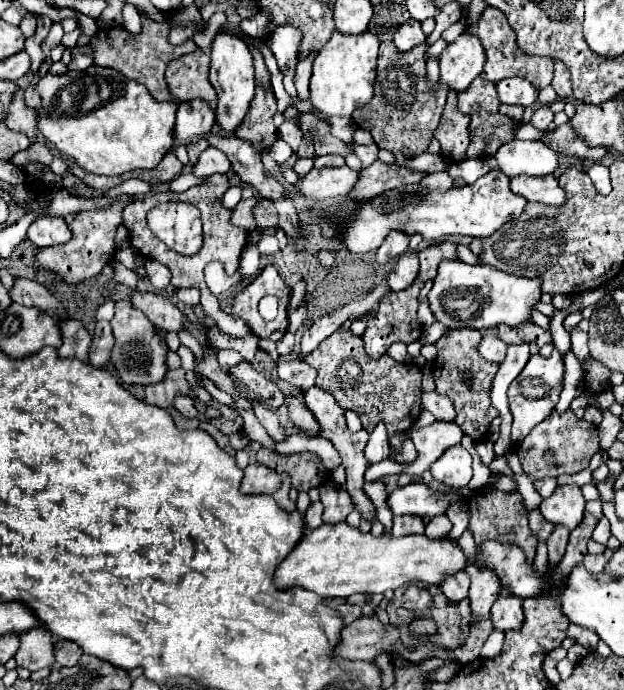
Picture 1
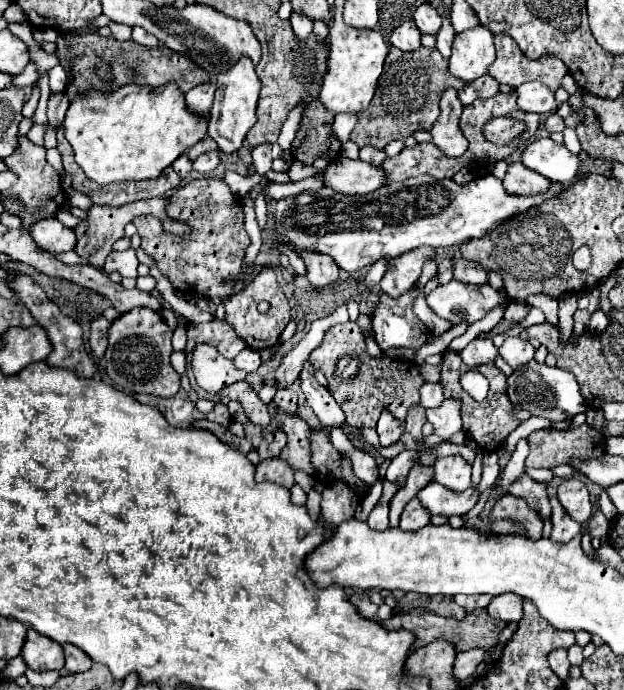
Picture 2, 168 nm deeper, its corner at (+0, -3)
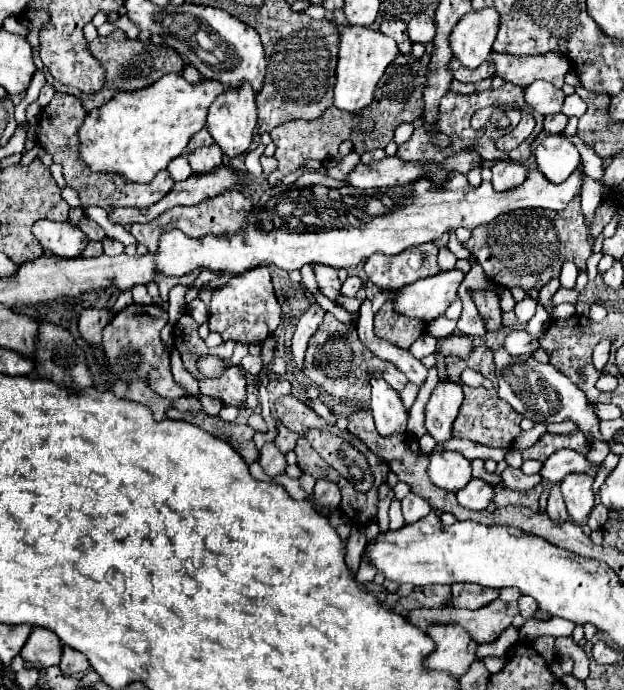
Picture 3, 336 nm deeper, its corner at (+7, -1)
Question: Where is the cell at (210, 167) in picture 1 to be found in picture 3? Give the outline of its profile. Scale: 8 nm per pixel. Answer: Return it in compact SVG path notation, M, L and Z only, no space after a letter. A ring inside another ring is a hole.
M218 144L202 146L202 148L196 148L194 152L188 152L186 158L194 172L210 172L222 164L222 150L218 148Z

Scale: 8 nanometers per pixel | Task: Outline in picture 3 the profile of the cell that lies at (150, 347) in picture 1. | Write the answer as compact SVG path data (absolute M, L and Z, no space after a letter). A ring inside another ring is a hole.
M132 304L128 308L124 308L120 314L116 314L112 318L112 322L104 328L102 348L104 348L104 356L108 360L110 372L114 376L118 376L122 382L128 384L136 378L148 378L150 388L156 394L176 400L176 398L188 396L188 392L174 382L172 372L170 372L168 350L166 350L164 342L160 340L160 330L166 326L166 322L168 322L168 314L162 312L158 306Z

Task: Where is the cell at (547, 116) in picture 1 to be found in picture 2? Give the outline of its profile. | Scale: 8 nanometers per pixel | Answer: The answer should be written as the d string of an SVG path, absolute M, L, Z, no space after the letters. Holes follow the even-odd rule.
M551 112L551 114L547 116L547 120L545 120L545 130L551 134L551 132L561 132L563 128L565 128L565 124L563 124L563 118L561 118L559 114Z

